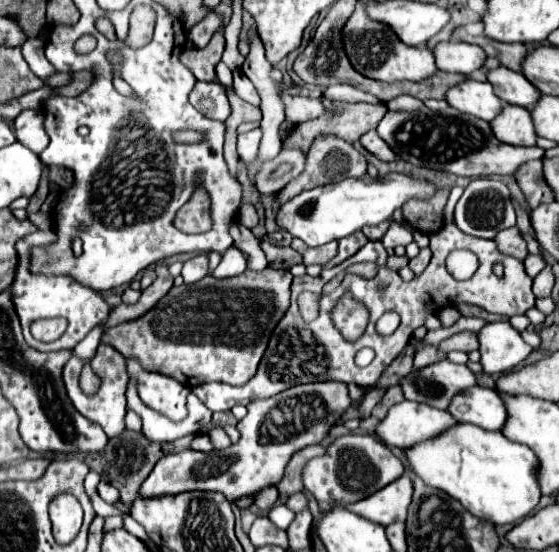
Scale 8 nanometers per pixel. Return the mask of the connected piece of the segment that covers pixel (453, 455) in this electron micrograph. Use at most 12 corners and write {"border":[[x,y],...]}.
{"border":[[475,424],[405,448],[431,488],[491,524],[539,504],[531,448]]}

